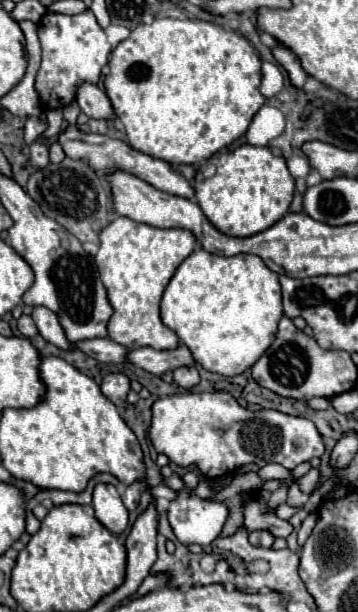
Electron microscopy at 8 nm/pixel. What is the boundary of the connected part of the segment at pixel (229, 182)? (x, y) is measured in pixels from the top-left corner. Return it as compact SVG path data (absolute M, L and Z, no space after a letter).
M238 146L234 150L218 152L214 154L206 164L200 168L194 178L194 190L196 190L196 200L202 206L202 212L210 222L222 230L228 236L252 236L258 234L266 228L270 228L274 222L278 222L290 208L290 202L294 198L294 178L286 168L284 156L274 154L270 148L260 148L260 146Z

